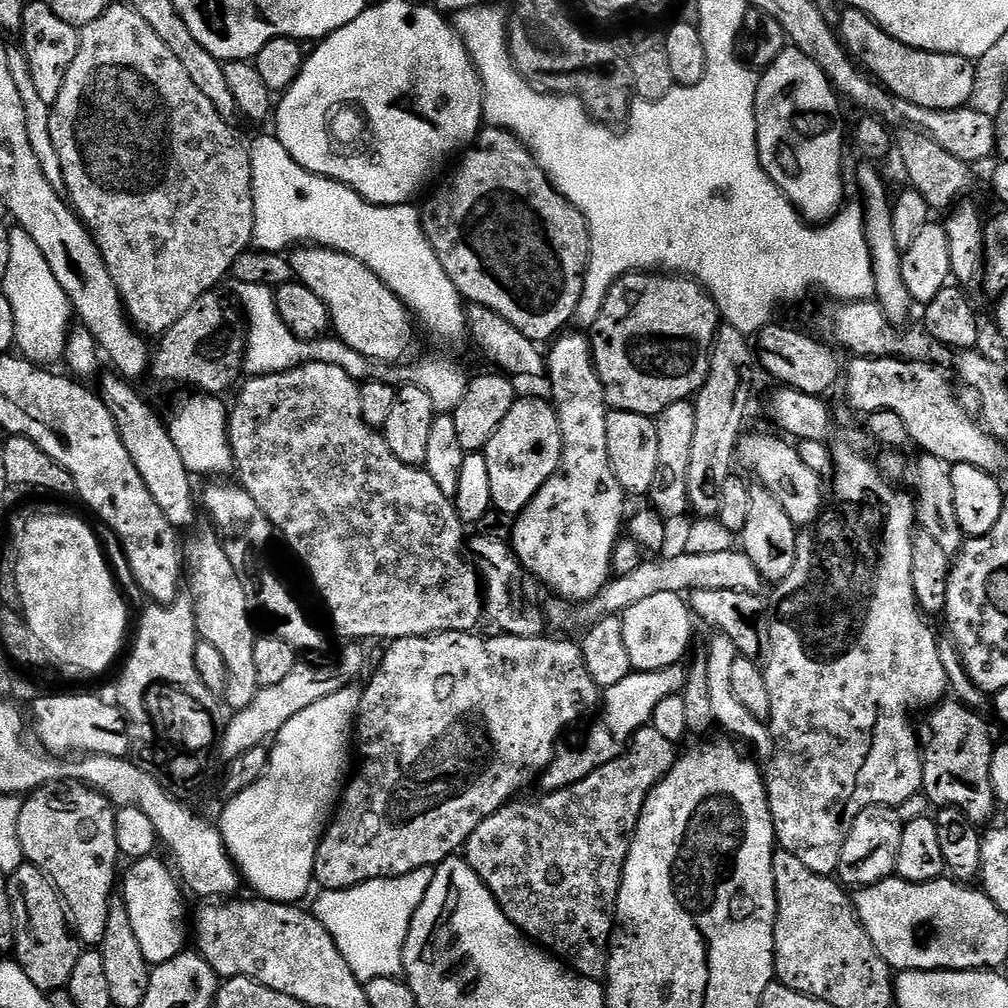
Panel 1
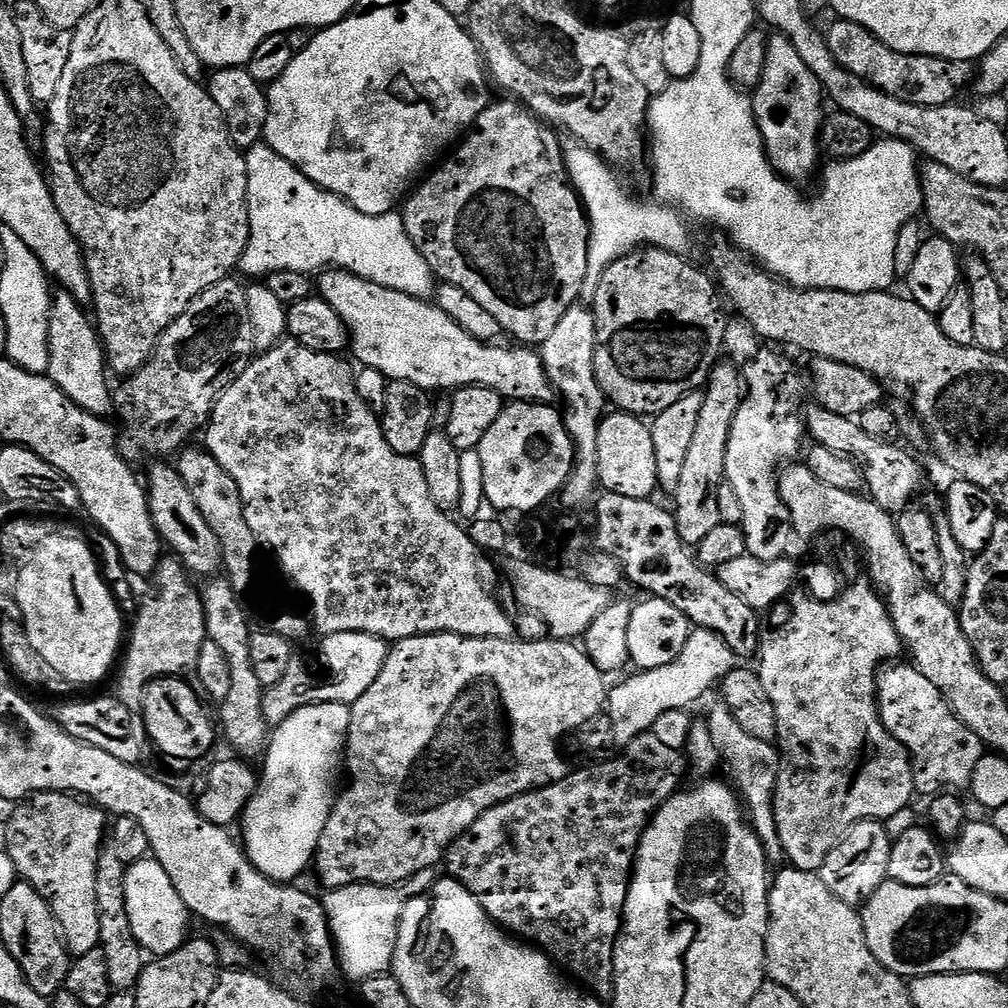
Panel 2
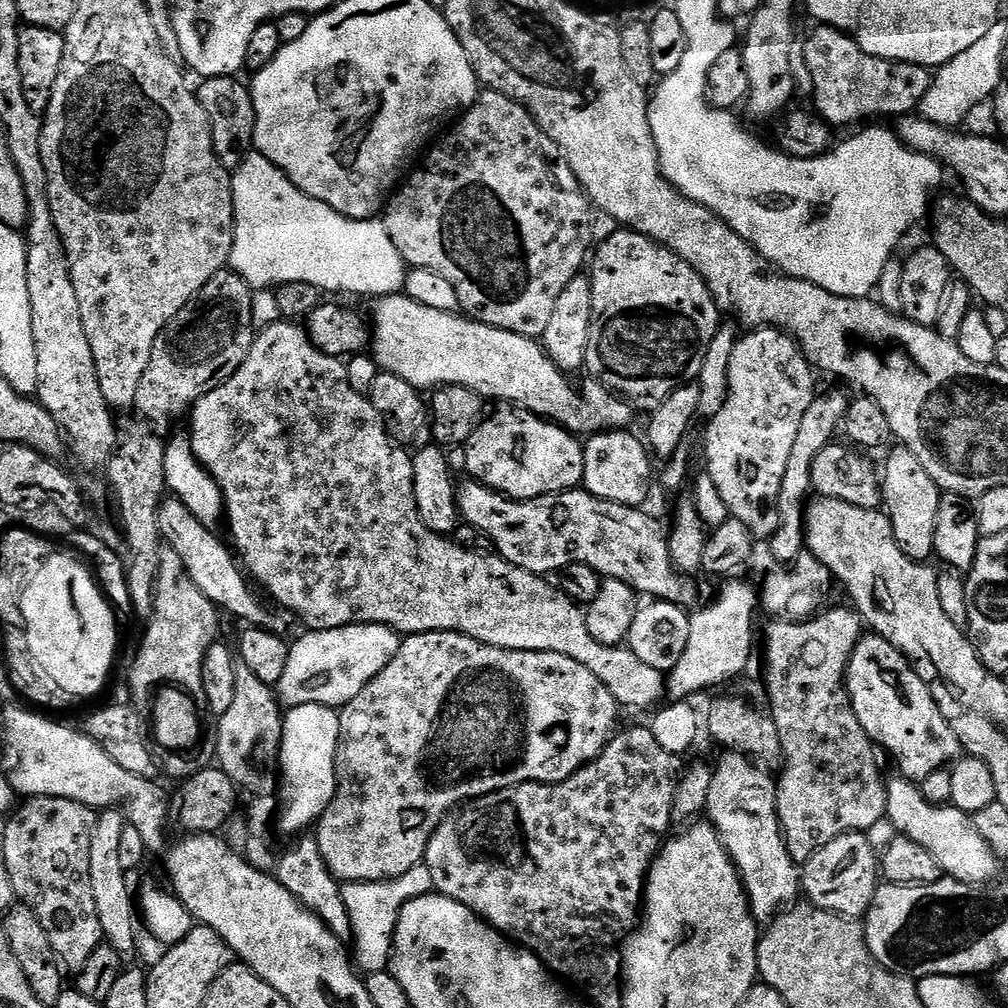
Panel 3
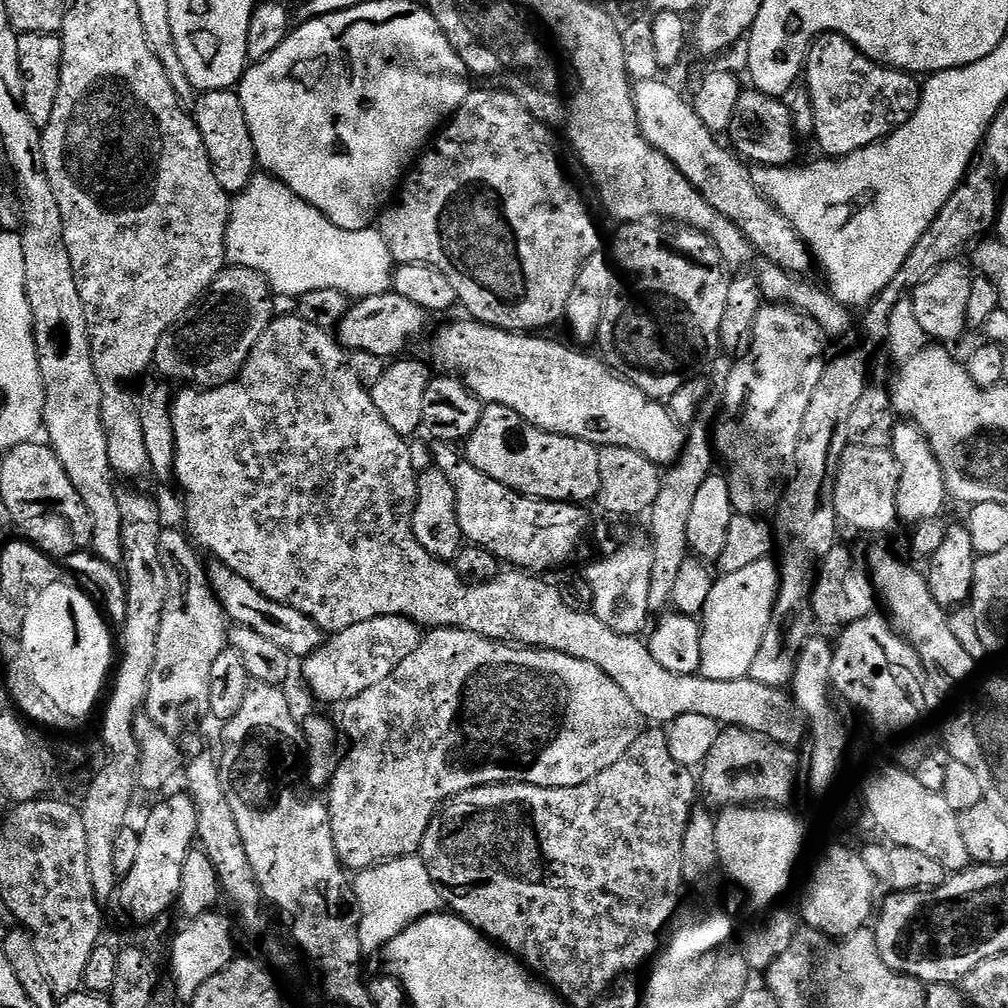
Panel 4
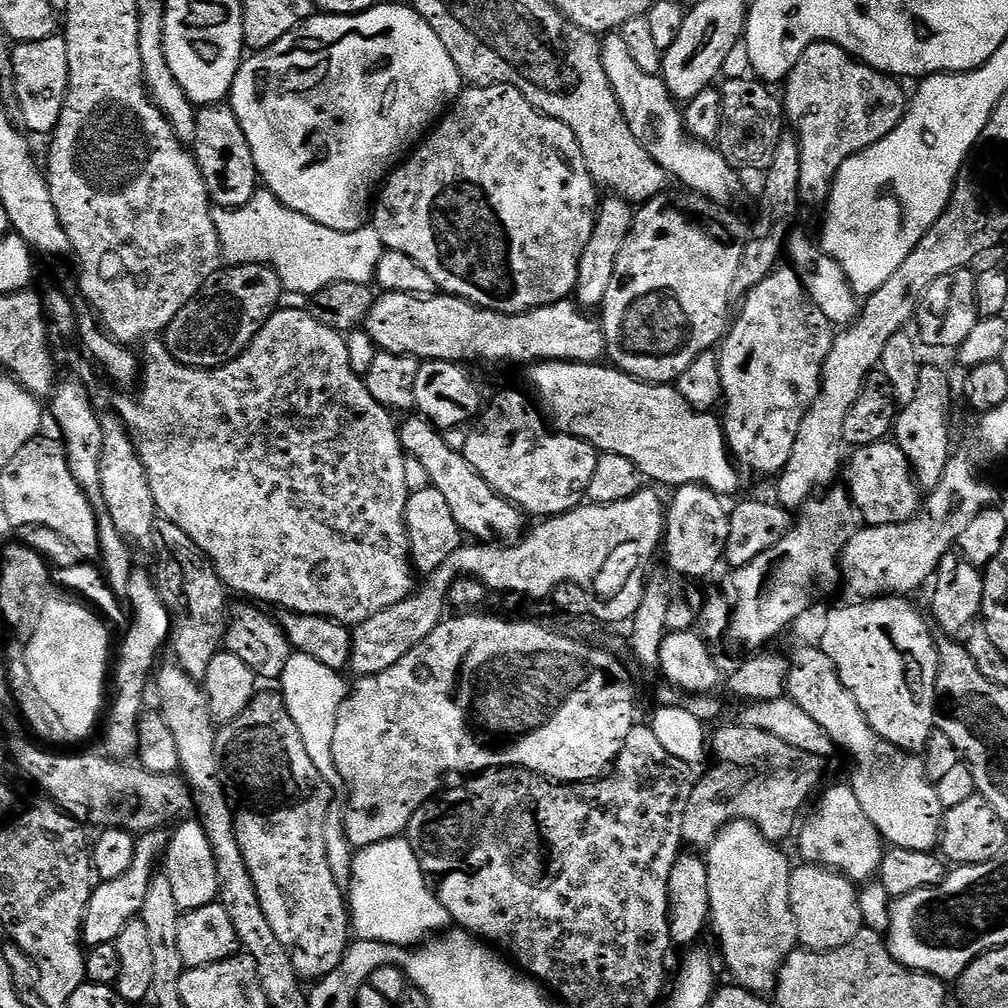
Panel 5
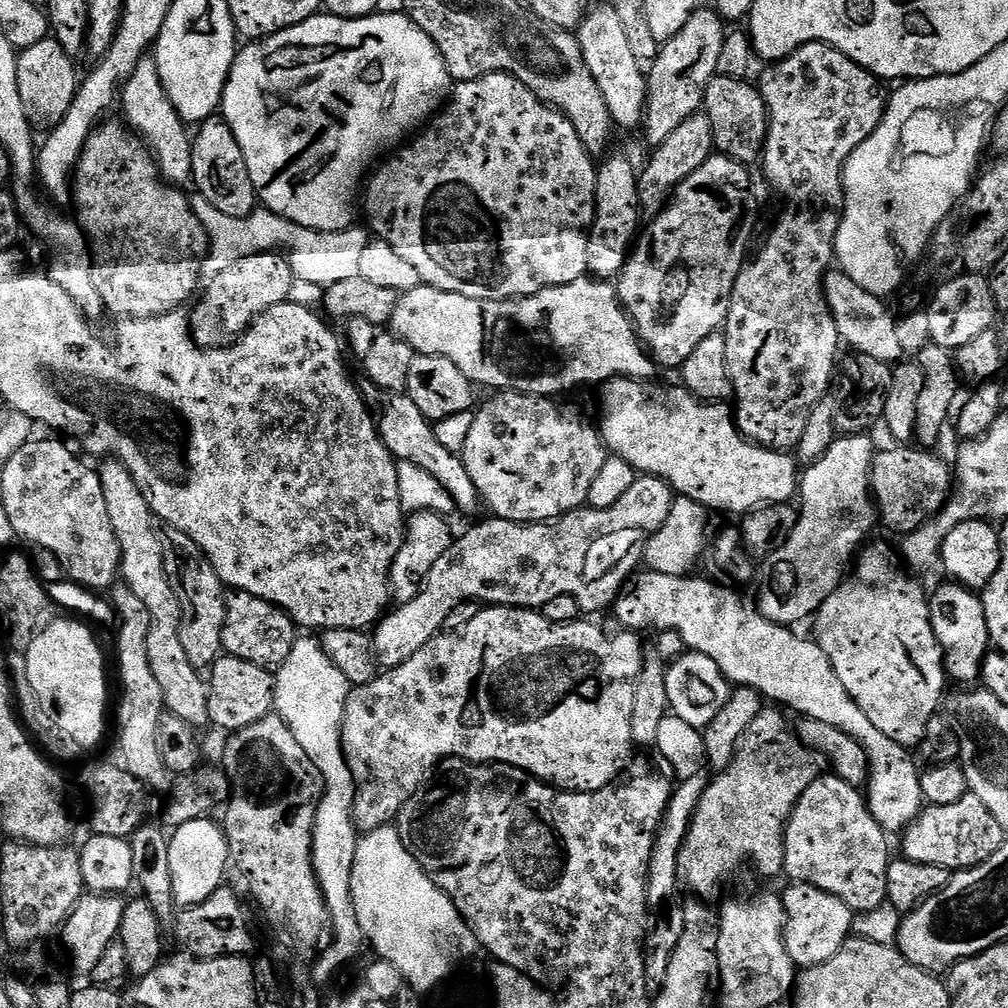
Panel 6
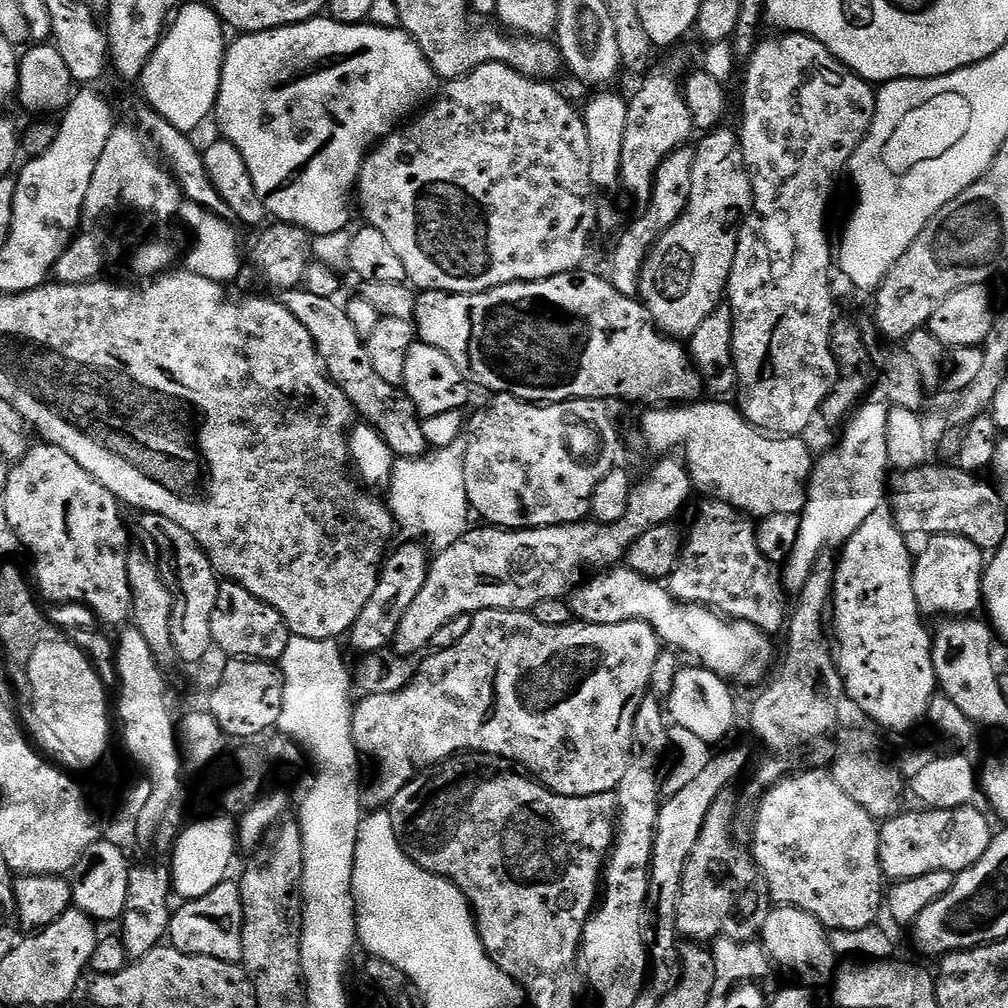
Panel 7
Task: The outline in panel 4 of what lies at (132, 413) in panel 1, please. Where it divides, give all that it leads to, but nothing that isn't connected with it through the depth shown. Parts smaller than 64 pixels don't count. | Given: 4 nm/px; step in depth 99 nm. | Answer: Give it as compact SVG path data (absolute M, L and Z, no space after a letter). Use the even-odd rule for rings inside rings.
M209 563L206 571L214 594L220 605L224 607L225 616L233 625L241 624L250 630L258 630L258 634L264 635L268 641L274 642L277 646L282 646L282 650L286 650L293 658L314 654L324 645L326 633L313 620L306 618L306 614L298 614L298 610L266 598L266 594L254 590L254 586L246 582L246 578L234 574L234 570L230 570L225 564Z

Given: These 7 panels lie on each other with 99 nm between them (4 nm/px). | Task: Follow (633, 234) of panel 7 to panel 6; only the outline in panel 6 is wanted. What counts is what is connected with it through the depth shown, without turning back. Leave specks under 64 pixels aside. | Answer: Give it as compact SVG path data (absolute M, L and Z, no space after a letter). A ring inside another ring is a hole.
M703 110L686 118L686 122L681 122L666 137L666 142L657 144L651 149L652 157L637 177L641 209L648 214L659 212L667 204L677 185L681 184L690 174L694 174L698 166L702 166L713 156L715 146L714 132L710 130L710 118Z

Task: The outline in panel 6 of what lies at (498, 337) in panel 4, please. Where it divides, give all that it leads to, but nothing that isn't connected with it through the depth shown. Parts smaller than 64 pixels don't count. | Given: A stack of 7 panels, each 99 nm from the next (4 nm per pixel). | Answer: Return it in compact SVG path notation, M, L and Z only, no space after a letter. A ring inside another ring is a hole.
M618 376L616 379L609 380L607 384L603 385L601 392L604 393L600 396L600 404L604 407L604 421L598 424L598 431L603 436L604 443L611 455L621 456L626 462L630 462L630 466L634 466L637 473L645 476L656 476L658 479L666 481L677 497L685 496L686 498L690 498L709 510L717 508L720 512L740 512L739 514L747 514L754 508L763 508L765 504L787 504L797 495L798 461L795 455L789 454L784 450L764 448L760 444L754 444L751 440L747 440L745 436L740 434L740 430L737 428L734 419L733 409L727 403L702 401L692 395L683 386L677 386L677 388L659 388L656 384L658 383Z

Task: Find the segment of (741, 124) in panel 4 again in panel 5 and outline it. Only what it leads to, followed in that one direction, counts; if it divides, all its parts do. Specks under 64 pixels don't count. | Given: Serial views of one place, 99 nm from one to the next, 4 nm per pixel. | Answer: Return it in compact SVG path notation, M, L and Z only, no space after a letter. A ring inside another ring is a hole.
M751 79L723 81L720 88L722 130L718 137L718 150L726 158L726 162L737 170L766 170L773 162L779 139L786 130L786 117L781 97L777 93L775 96L772 93L775 91L767 83Z

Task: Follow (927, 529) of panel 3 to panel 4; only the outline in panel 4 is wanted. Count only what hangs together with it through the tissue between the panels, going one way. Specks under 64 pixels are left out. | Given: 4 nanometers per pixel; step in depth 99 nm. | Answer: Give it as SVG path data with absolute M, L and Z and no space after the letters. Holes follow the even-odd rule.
M911 422L897 423L890 451L900 463L899 519L905 520L909 526L937 519L941 515L939 512L950 501L950 493L942 474L942 466L938 466L938 458L934 458L934 450L930 450L930 442L922 434L920 427Z

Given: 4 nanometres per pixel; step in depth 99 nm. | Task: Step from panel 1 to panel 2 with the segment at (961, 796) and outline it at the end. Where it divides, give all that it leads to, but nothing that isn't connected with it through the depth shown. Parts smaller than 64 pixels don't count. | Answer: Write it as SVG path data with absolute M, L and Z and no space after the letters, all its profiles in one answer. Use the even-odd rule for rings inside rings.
M893 663L891 666L881 667L880 675L876 677L876 705L880 708L880 717L886 730L902 747L908 749L908 756L912 760L912 777L919 795L932 798L944 790L967 789L972 782L974 766L986 755L986 746L952 713L952 708L944 701L944 695L911 663Z

